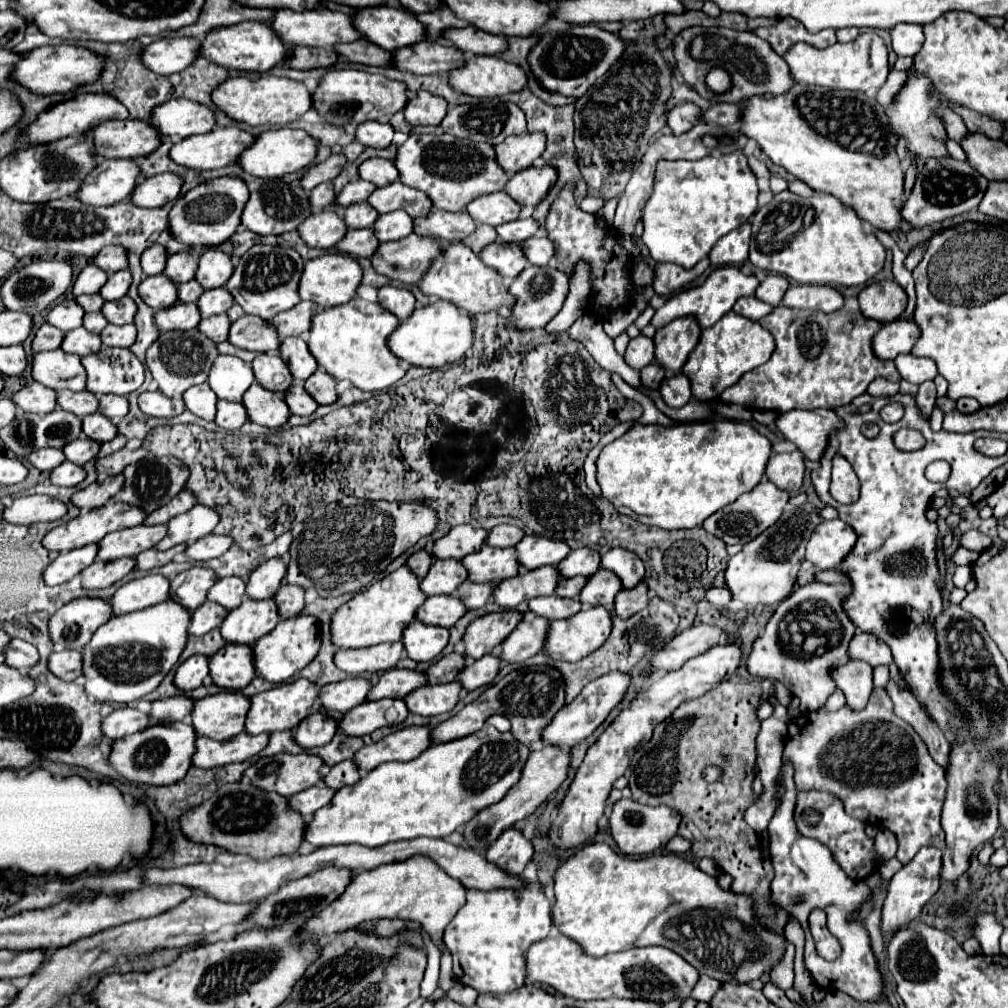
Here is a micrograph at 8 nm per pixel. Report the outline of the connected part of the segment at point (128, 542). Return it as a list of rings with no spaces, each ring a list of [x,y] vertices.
[[[138,526],[122,532],[110,532],[98,542],[98,558],[104,562],[118,560],[124,556],[136,556],[142,550],[154,548],[166,536],[166,526]]]

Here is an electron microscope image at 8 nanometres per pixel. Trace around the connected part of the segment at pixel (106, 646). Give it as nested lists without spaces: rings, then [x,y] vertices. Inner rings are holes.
[[[174,600],[114,616],[102,624],[82,650],[88,696],[98,702],[132,702],[152,692],[180,660],[188,640],[188,626],[190,610]]]

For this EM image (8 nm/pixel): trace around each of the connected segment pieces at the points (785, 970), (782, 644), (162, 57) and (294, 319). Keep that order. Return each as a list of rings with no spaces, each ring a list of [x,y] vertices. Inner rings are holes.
[[[788,942],[786,944],[786,954],[784,954],[784,960],[774,968],[770,970],[770,980],[774,986],[778,986],[780,990],[790,990],[792,988],[792,980],[794,980],[794,970],[792,970],[792,960],[794,960],[794,946]]]
[[[810,582],[806,586],[800,586],[786,600],[782,600],[782,604],[776,608],[776,612],[768,620],[764,634],[760,634],[754,640],[752,650],[746,656],[748,674],[762,678],[762,680],[764,678],[780,680],[792,692],[792,696],[800,698],[802,712],[812,712],[828,700],[828,696],[836,688],[834,680],[830,678],[830,668],[848,662],[848,642],[854,636],[856,628],[854,628],[852,620],[846,616],[846,612],[842,612],[842,596],[846,596],[846,592],[850,592],[848,584],[830,586],[830,584]]]
[[[160,38],[142,50],[144,64],[156,74],[178,74],[200,58],[202,40],[196,38]]]
[[[300,302],[298,306],[274,316],[272,324],[276,326],[280,338],[300,336],[300,334],[306,334],[310,330],[310,320],[314,318],[316,312],[318,312],[318,304]]]

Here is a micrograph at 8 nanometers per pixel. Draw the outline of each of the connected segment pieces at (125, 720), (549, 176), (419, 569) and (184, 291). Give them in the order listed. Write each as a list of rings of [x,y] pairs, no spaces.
[[[118,708],[110,716],[104,718],[102,732],[104,732],[104,736],[108,736],[112,740],[120,740],[128,734],[148,728],[148,724],[150,724],[148,714],[142,714],[136,708]]]
[[[550,164],[530,166],[522,172],[516,172],[508,180],[504,190],[522,206],[536,206],[546,198],[548,190],[556,184],[556,178],[558,178],[558,172]]]
[[[418,550],[408,558],[408,566],[412,568],[412,572],[420,578],[426,576],[426,572],[430,570],[430,564],[434,562],[434,556],[430,556],[428,550]]]
[[[190,280],[190,282],[178,286],[178,296],[182,302],[196,302],[198,296],[202,296],[202,292],[204,292],[204,288],[196,280]]]

